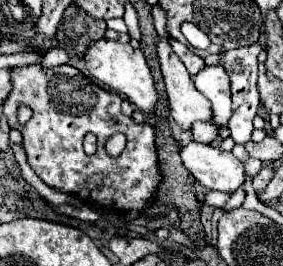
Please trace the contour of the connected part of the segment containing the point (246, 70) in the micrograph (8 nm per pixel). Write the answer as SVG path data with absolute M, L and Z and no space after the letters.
M258 43L242 49L232 49L220 55L220 63L228 77L230 77L230 91L232 91L232 119L230 119L230 133L236 143L250 141L254 131L252 119L260 105L260 95L256 89L256 75L258 75L258 53L262 47Z

